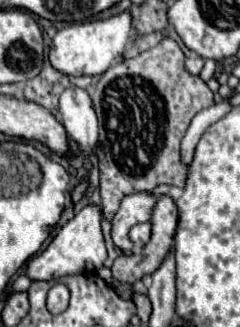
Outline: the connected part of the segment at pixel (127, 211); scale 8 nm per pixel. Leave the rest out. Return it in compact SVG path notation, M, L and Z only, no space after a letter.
M139 192L139 194L129 194L127 198L123 198L119 212L115 214L115 218L111 220L113 224L113 242L129 252L133 248L133 242L129 240L129 230L131 226L139 224L139 222L147 222L151 218L153 206L157 202L157 196L151 192Z

